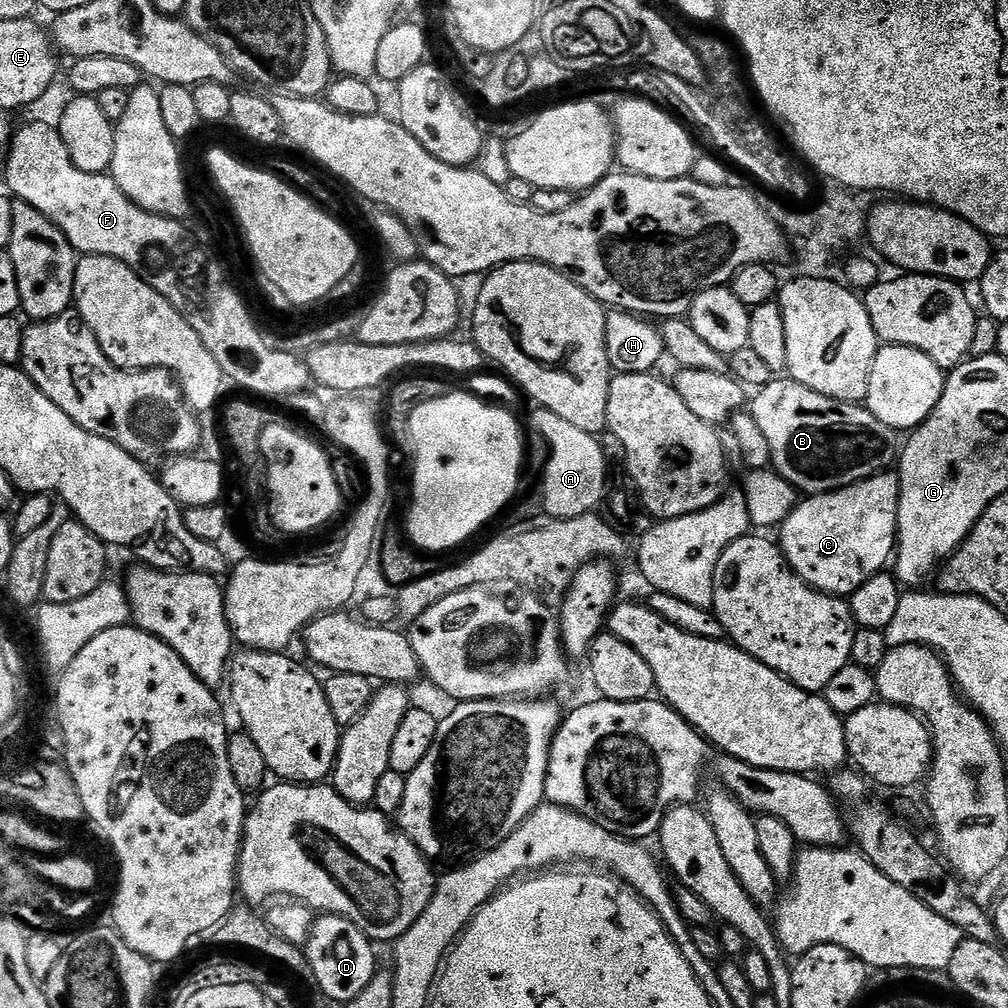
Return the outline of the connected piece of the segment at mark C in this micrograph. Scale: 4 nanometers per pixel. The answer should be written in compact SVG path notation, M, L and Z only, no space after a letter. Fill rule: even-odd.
M885 470L833 492L809 495L801 499L785 518L778 532L784 557L787 558L793 572L803 578L811 588L818 592L826 592L829 596L848 598L854 590L858 590L858 586L862 586L862 582L866 582L871 576L877 576L889 567L898 548L896 527L900 505L900 481L890 473L891 471Z

